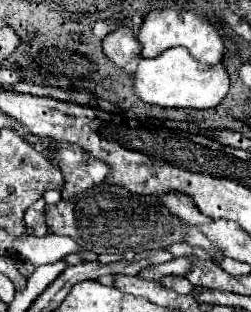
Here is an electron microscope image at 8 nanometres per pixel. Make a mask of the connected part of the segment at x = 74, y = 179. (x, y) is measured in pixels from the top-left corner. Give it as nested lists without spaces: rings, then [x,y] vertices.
[[[22,135],[24,141],[40,151],[48,151],[58,163],[64,175],[62,199],[72,199],[74,195],[86,191],[90,185],[98,185],[108,179],[110,167],[98,159],[92,159],[82,147],[70,143],[48,143],[48,139],[36,139],[32,135]]]

